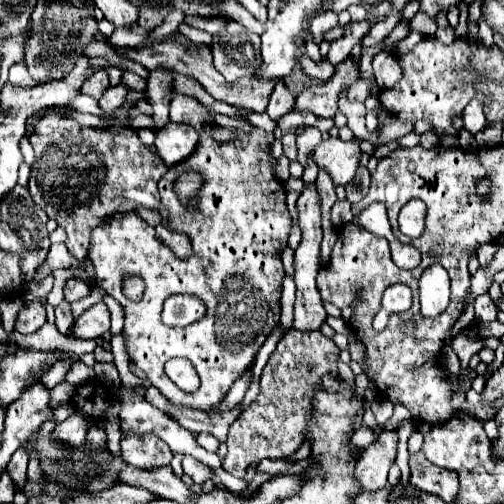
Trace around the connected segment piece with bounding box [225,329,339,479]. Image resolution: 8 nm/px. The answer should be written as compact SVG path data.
M287 331L285 337L279 341L277 349L269 357L263 375L261 375L261 391L257 399L241 413L241 417L231 425L229 437L227 437L227 459L225 469L235 477L245 477L245 471L251 463L259 463L261 459L283 459L295 453L303 445L303 429L307 429L307 417L311 415L311 397L313 387L319 385L321 377L325 373L337 373L337 361L339 361L339 347L321 335L321 331L315 333L299 333L299 331Z

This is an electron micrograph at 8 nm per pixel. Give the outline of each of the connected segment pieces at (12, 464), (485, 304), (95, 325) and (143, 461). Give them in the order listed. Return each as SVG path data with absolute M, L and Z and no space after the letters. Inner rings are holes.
M19 449L11 457L7 471L9 471L9 475L11 475L15 485L23 485L23 481L27 479L27 451L25 449Z
M481 295L475 299L475 317L479 317L481 323L489 323L497 317L497 307L489 295Z
M103 301L91 305L81 317L75 319L69 337L75 339L97 339L109 331L109 309Z
M147 433L139 437L121 439L123 459L137 469L159 469L171 463L171 449L157 435Z

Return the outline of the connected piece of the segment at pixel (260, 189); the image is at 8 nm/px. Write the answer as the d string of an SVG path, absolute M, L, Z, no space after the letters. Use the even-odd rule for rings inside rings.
M211 127L203 129L199 153L195 153L195 157L189 157L185 161L183 167L201 173L205 179L203 189L197 193L195 207L185 207L173 191L175 179L183 171L181 165L169 167L169 171L159 181L159 193L161 193L159 213L163 217L163 225L169 231L185 233L189 237L191 247L193 247L191 257L179 259L165 243L155 239L153 227L149 227L141 217L137 217L137 213L117 213L115 217L111 217L109 223L101 223L99 227L91 231L91 245L89 245L89 259L97 269L97 285L105 289L123 307L123 313L125 313L123 337L125 337L125 349L127 349L129 361L141 367L147 373L151 385L157 387L171 403L199 409L199 411L211 411L225 399L235 379L253 363L255 353L265 343L269 331L277 325L277 319L281 313L279 299L281 299L281 281L285 277L281 251L287 245L291 217L285 205L283 185L273 175L275 163L277 163L271 157L273 133L265 133L263 129L257 129L257 127L253 127L253 133L243 133L241 129L235 129L235 131L239 133L239 141L235 141L235 145L215 145L215 141L211 141ZM123 273L139 275L145 281L145 295L139 303L133 303L123 295L123 289L121 289ZM173 293L191 293L191 295L201 297L207 305L207 315L189 327L163 325L161 323L163 301ZM219 319L223 319L221 321L223 323L221 335L225 343L223 349L221 349L221 339L219 339ZM231 319L243 321L241 323L241 331L245 331L243 335L237 335L237 323L233 323ZM173 357L185 357L197 369L201 377L201 387L193 395L183 393L165 375L163 365Z

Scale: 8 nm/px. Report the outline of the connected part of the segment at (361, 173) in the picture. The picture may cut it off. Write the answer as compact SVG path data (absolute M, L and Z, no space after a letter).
M359 167L355 177L353 177L353 181L347 183L345 189L347 189L347 199L351 203L361 201L369 191L369 169L367 167Z

